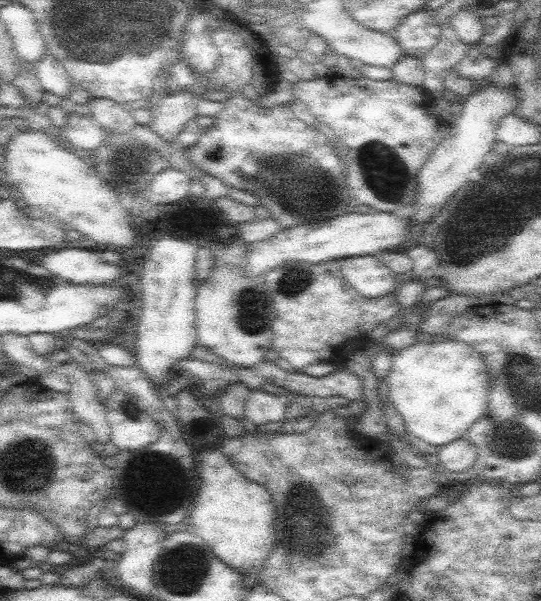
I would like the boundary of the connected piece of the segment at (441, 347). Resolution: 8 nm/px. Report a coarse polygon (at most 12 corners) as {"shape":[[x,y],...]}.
{"shape":[[416,342],[384,382],[434,446],[484,416],[490,375],[464,342]]}

